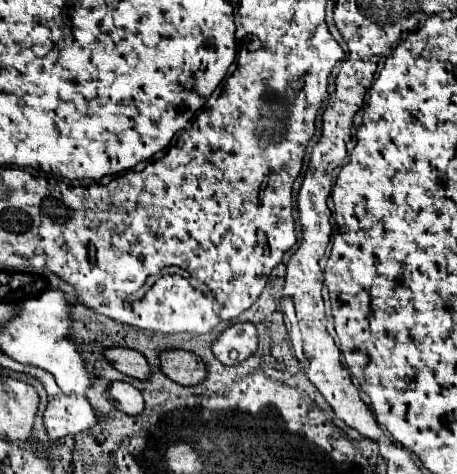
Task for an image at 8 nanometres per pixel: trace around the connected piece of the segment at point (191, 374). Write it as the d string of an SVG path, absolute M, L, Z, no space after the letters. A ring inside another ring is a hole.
M166 349L160 355L162 373L180 385L198 385L206 379L206 367L190 351Z

